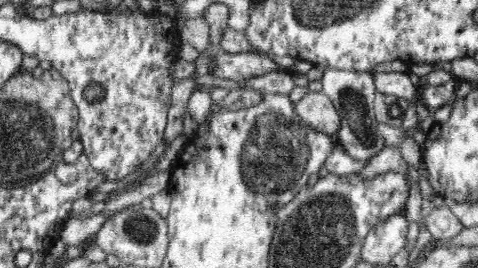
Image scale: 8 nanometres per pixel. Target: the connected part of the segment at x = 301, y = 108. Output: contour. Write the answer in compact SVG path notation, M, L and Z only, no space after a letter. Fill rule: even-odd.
M322 90L306 93L294 104L294 111L312 130L333 136L340 130L338 109Z

